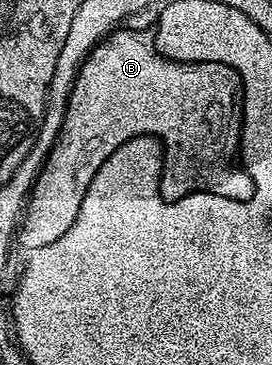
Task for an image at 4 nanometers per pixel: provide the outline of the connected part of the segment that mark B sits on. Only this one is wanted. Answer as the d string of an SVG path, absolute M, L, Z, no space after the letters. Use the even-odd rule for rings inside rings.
M119 27L114 32L107 35L102 42L99 43L86 56L82 65L78 69L76 75L76 83L70 92L70 101L66 105L66 114L62 120L62 130L58 133L54 145L50 149L50 153L46 156L46 163L38 172L38 177L34 180L34 188L30 191L30 199L26 203L26 212L22 214L22 220L16 234L17 244L22 244L26 251L33 251L40 247L48 247L48 243L56 243L56 239L60 239L60 235L64 235L64 231L68 231L68 227L72 227L72 223L76 223L76 215L80 211L80 203L84 203L84 195L88 191L88 187L92 183L92 179L96 175L96 171L100 171L103 163L120 148L124 143L128 143L133 137L152 137L157 139L162 147L162 174L158 176L158 193L165 201L179 201L185 197L193 197L195 193L212 193L217 197L227 197L233 201L248 201L252 199L254 194L254 184L248 175L245 166L237 161L238 149L240 153L240 140L242 137L242 80L240 75L232 67L228 67L222 62L200 61L197 63L187 63L185 61L173 61L159 53L154 46L154 35L149 28L147 29L126 29L127 27Z

